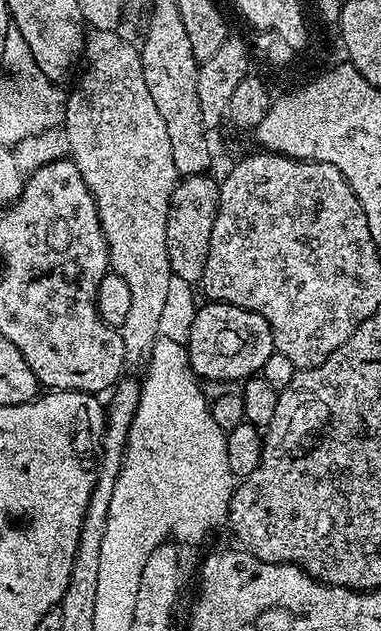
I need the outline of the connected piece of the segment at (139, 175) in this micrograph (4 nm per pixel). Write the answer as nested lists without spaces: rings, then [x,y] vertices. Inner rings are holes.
[[[90,29],[85,36],[84,66],[77,87],[68,91],[63,129],[69,137],[71,161],[79,168],[97,205],[112,273],[123,276],[131,291],[131,305],[119,328],[126,359],[130,363],[145,364],[152,356],[167,288],[174,278],[171,260],[167,260],[167,212],[179,175],[171,153],[171,140],[167,137],[167,124],[163,124],[163,116],[159,116],[159,108],[155,108],[155,100],[151,100],[147,80],[143,80],[140,49],[134,43],[132,46],[117,30]]]

